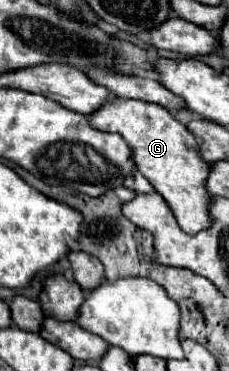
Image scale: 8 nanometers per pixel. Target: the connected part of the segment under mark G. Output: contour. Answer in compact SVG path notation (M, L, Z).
M112 96L88 116L88 124L92 128L104 132L118 132L124 136L126 144L132 150L132 162L136 164L136 170L142 172L142 176L154 186L154 190L168 202L180 228L186 234L196 234L210 226L208 204L212 196L204 188L204 180L208 176L208 162L198 156L196 138L188 132L184 124L170 116L164 106Z

